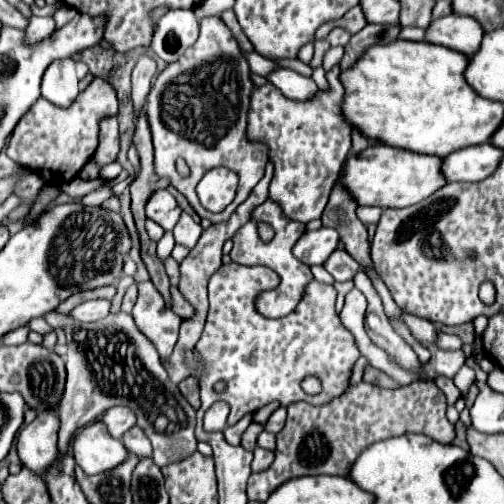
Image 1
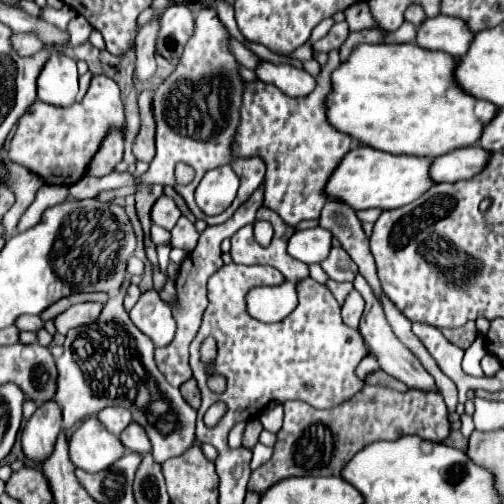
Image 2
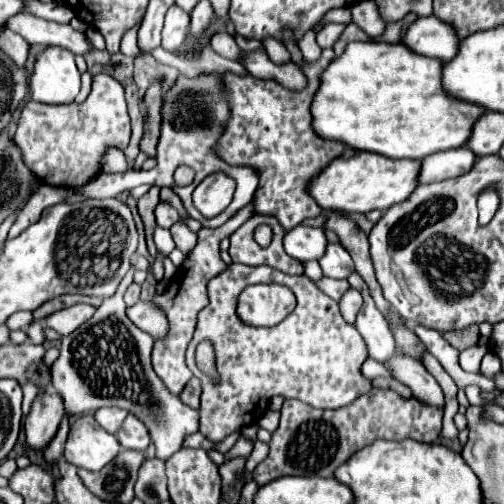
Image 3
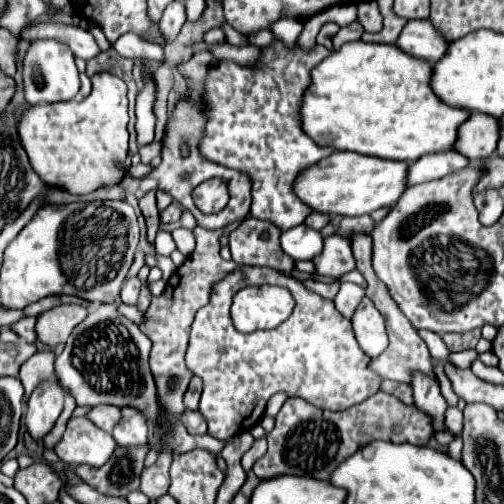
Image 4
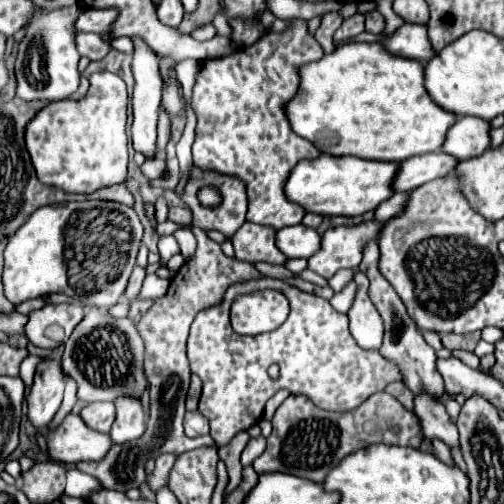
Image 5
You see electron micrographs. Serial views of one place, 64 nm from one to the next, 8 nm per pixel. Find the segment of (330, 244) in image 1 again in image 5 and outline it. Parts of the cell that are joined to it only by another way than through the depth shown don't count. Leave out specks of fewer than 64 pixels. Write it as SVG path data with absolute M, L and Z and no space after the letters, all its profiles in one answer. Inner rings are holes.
M294 224L276 232L276 246L286 258L310 258L320 248L320 236L314 228Z

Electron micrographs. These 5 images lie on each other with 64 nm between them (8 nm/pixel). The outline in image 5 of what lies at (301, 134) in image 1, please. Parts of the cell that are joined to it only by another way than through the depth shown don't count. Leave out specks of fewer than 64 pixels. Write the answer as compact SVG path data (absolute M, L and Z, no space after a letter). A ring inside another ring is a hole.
M294 18L284 32L266 32L252 46L204 60L196 74L190 98L198 120L196 140L192 144L194 166L244 182L248 196L246 222L278 230L300 224L306 214L304 208L286 200L284 182L298 160L316 158L320 152L312 142L292 132L284 106L298 90L298 68L322 56L322 46L308 32L308 22Z

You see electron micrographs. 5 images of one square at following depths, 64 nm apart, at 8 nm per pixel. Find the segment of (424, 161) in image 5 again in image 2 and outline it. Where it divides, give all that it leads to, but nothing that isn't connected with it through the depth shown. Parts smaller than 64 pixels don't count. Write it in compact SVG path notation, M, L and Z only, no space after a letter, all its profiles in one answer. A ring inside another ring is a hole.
M480 146L458 148L446 152L444 156L436 156L430 168L432 182L458 182L458 180L472 178L486 166L488 156L490 154Z

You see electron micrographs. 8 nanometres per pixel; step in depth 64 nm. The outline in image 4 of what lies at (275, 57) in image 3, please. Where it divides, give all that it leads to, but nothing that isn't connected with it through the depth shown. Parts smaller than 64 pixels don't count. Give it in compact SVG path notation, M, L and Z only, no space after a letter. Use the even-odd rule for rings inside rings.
M258 30L252 34L246 34L250 46L269 46L274 41L274 34L270 30Z

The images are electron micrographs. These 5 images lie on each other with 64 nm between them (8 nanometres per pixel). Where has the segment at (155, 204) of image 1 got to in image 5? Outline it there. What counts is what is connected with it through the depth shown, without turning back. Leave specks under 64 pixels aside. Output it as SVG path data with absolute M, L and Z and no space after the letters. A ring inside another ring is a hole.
M170 208L168 220L176 224L190 224L192 222L192 212L188 208Z

